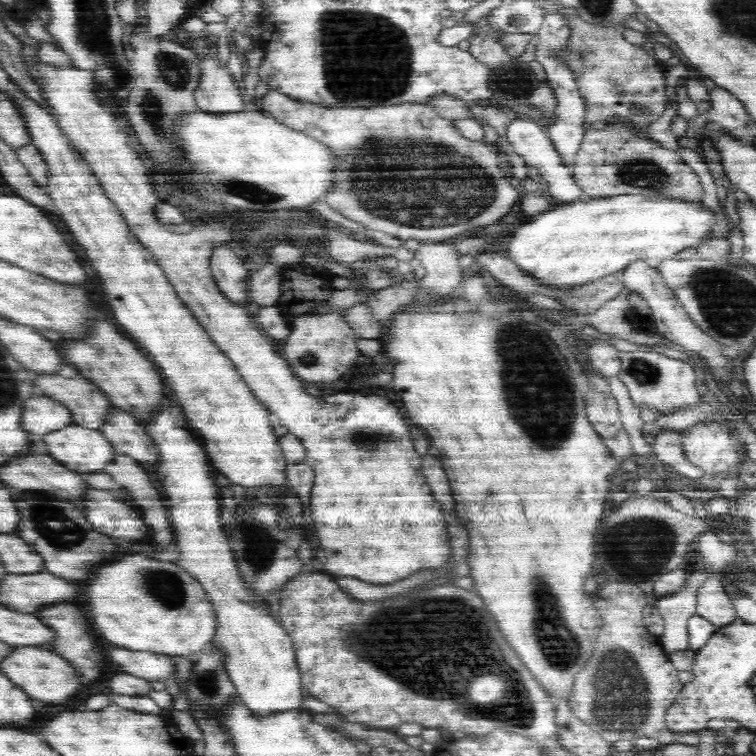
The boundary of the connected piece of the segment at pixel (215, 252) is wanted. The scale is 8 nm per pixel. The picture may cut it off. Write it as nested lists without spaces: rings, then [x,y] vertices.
[[[228,243],[212,244],[209,267],[223,293],[234,302],[246,304],[249,266],[242,263]]]

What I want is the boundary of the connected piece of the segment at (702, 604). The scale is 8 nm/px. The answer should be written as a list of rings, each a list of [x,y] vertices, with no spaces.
[[[722,571],[708,574],[697,590],[696,613],[717,628],[733,624],[738,619],[734,599],[722,587]]]

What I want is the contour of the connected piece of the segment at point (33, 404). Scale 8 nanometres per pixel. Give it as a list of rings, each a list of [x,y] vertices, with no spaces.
[[[34,396],[26,402],[22,415],[23,426],[28,432],[46,434],[72,425],[71,410],[49,396]]]

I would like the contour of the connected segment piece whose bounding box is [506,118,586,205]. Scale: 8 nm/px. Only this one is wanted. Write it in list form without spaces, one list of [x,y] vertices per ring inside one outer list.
[[[528,118],[528,121],[522,119],[508,127],[506,136],[508,141],[514,145],[514,151],[522,155],[528,167],[537,168],[542,180],[548,185],[548,192],[552,194],[555,204],[569,205],[573,202],[585,200],[584,191],[578,186],[578,181],[576,181],[576,176],[573,175],[572,168],[566,165],[564,155],[558,153],[554,142],[548,138],[545,134],[546,130],[538,123],[538,121]]]

